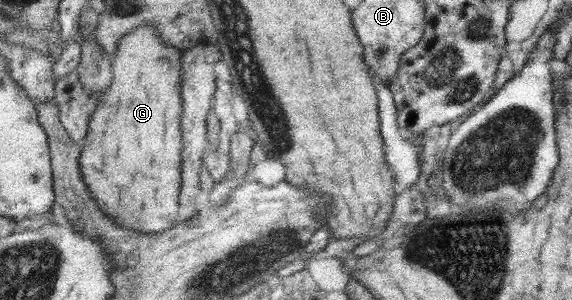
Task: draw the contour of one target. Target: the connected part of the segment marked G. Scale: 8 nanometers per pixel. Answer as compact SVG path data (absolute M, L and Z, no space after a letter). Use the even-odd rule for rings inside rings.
M144 25L125 34L116 55L111 57L114 78L93 114L80 164L84 182L101 210L124 228L144 233L162 232L182 219L179 206L183 186L183 58L184 52L165 42L154 25Z

